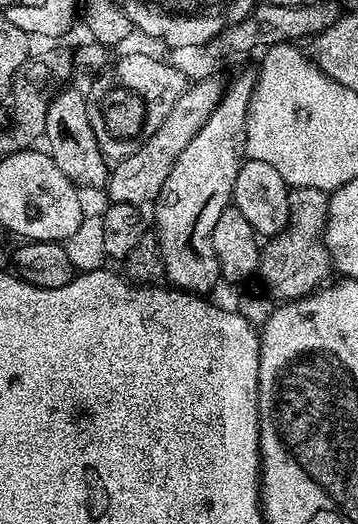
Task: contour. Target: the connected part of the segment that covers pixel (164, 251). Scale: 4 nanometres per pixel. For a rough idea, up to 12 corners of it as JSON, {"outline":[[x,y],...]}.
{"outline":[[256,73],[226,81],[153,204],[165,280],[220,283]]}

